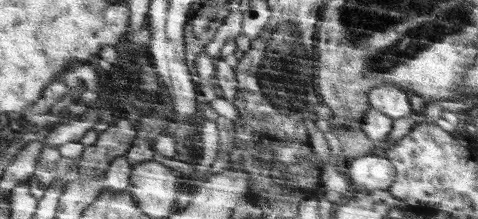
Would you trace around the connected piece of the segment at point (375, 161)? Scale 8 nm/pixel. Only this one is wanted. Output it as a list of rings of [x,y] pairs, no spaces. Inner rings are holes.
[[[379,152],[360,156],[349,162],[349,175],[352,186],[364,187],[365,190],[387,190],[396,177],[392,162]]]

